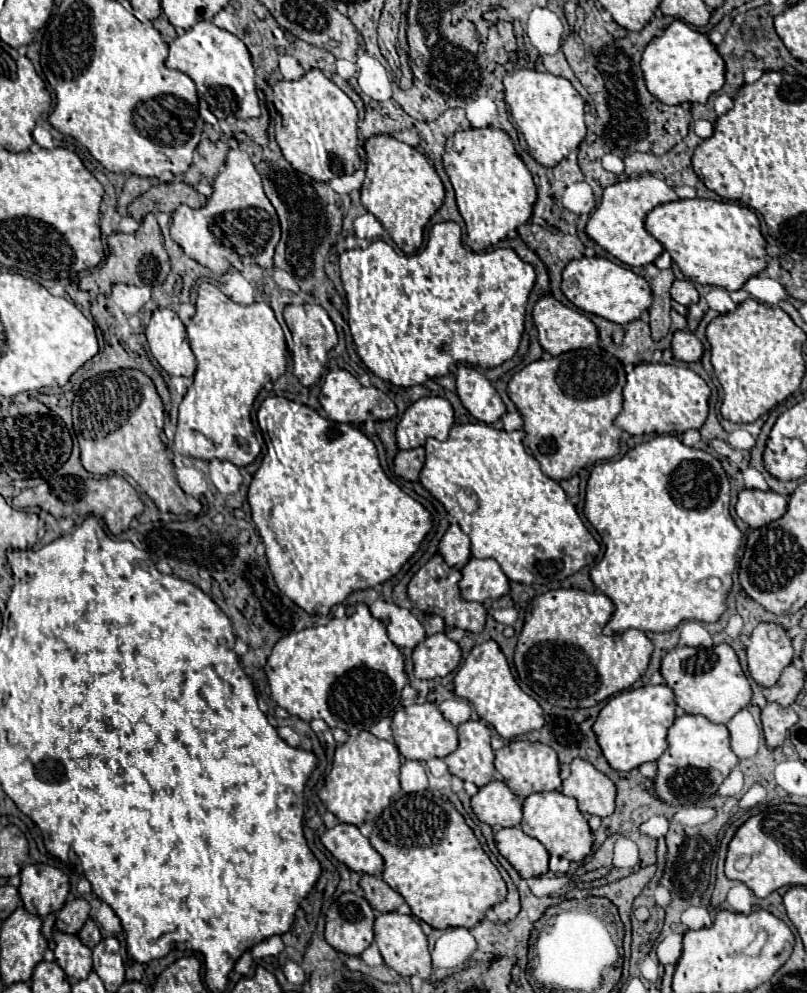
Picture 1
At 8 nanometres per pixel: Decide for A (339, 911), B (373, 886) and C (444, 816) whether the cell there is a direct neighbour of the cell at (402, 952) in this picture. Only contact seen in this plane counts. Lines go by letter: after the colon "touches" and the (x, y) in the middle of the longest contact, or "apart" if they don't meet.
A: touches (372, 928)
B: touches (387, 912)
C: touches (417, 919)

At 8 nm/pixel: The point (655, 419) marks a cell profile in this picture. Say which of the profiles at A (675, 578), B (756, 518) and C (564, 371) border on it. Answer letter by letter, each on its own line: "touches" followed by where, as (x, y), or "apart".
A: touches (666, 433)
B: apart
C: touches (622, 404)

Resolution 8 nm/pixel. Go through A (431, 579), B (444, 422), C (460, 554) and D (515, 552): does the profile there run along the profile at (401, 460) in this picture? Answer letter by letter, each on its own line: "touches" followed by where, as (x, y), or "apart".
A: apart
B: touches (411, 449)
C: apart
D: touches (423, 463)

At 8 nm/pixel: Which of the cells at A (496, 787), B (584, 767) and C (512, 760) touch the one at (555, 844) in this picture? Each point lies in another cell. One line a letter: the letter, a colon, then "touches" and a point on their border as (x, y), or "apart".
A: touches (522, 812)
B: touches (575, 801)
C: touches (541, 791)

